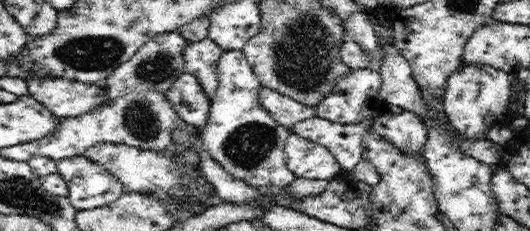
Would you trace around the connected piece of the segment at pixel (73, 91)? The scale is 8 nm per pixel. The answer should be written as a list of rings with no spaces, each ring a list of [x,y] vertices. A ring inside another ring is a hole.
[[[28,81],[32,96],[57,118],[79,116],[95,108],[103,99],[101,85],[82,85],[71,81]]]

